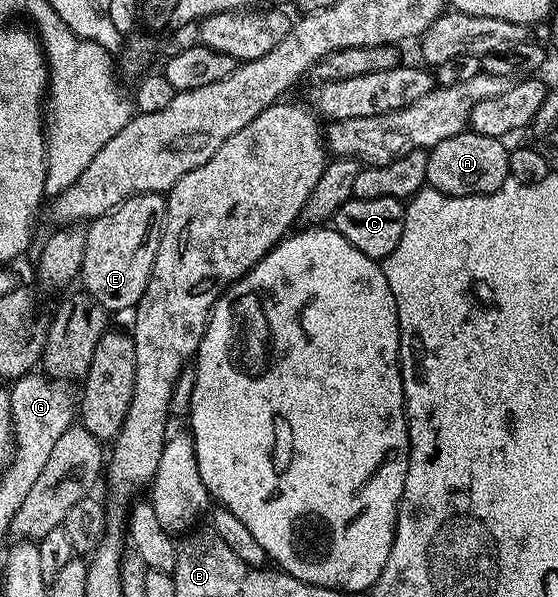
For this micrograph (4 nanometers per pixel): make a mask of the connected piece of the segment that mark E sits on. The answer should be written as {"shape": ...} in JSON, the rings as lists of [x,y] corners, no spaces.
{"shape":[[[134,194],[86,227],[82,289],[107,311],[130,311],[138,306],[151,279],[151,269],[159,247],[159,232],[166,215],[167,199],[163,194]]]}

